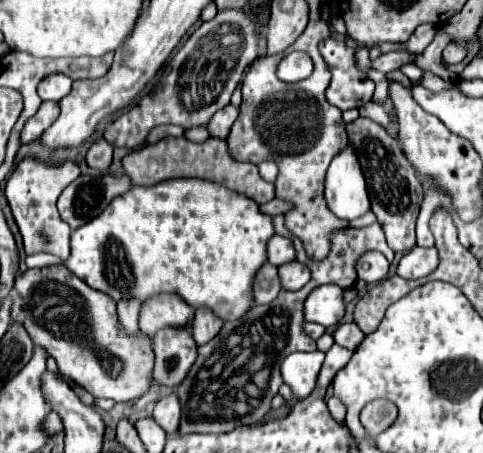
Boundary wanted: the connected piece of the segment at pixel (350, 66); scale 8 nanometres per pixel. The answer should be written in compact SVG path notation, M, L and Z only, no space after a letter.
M329 38L319 44L319 52L329 62L333 72L333 80L327 90L327 100L333 106L339 110L349 110L359 108L371 100L375 84L367 78L365 72L359 70L355 62L355 50L349 48L345 40Z

